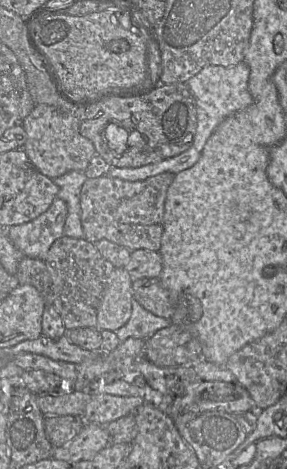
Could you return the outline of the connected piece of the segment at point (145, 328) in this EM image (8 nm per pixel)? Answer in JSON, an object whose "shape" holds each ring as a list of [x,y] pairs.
{"shape":[[[132,297],[132,312],[129,321],[120,329],[115,331],[119,341],[122,343],[128,338],[140,338],[147,340],[156,332],[171,325],[170,319],[158,317],[144,309]]]}

